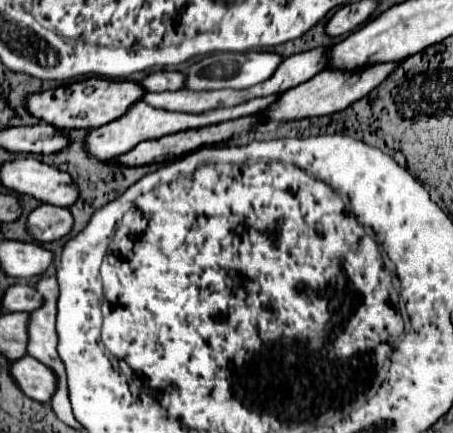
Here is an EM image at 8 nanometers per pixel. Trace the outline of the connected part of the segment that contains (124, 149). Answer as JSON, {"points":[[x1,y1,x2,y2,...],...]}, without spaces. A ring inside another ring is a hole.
{"points":[[271,94,271,96,265,96,265,98,253,98,253,100,247,100,239,106,215,108,215,110,207,110,207,112,201,112,201,114,157,110,157,108,149,106,147,102,139,102,139,106,131,106,131,110,125,114,125,118,119,118,119,122,109,122,107,126,103,126,99,130,91,130,91,134,87,136,87,148,95,158,117,158,121,154,127,154,129,150,133,150,143,140,157,140,157,138,163,138,167,134,175,134,175,132,181,132,181,130,203,128,203,126,209,126,209,124,235,120,235,118,241,118,241,116,247,116,247,114,253,114,253,112,263,112,279,96,281,94]]}

